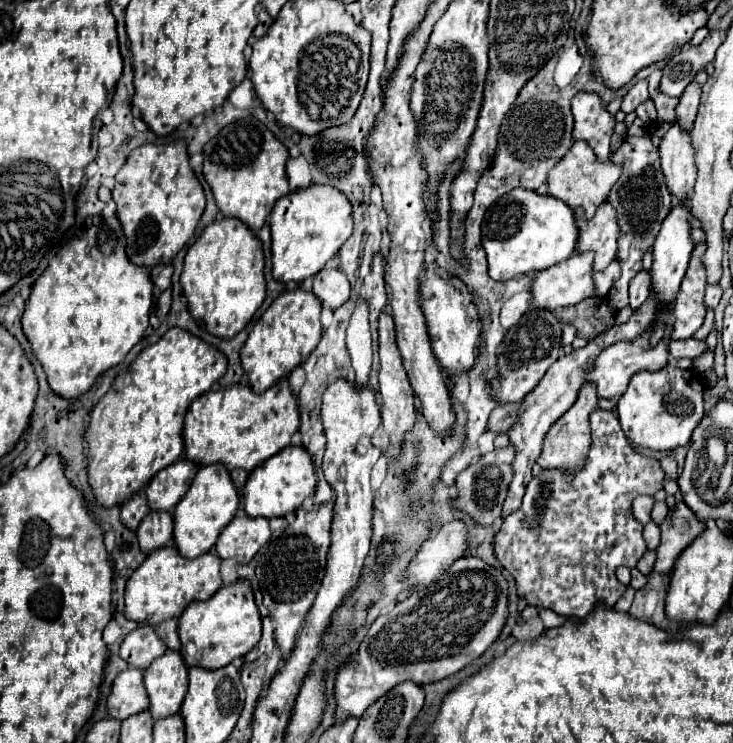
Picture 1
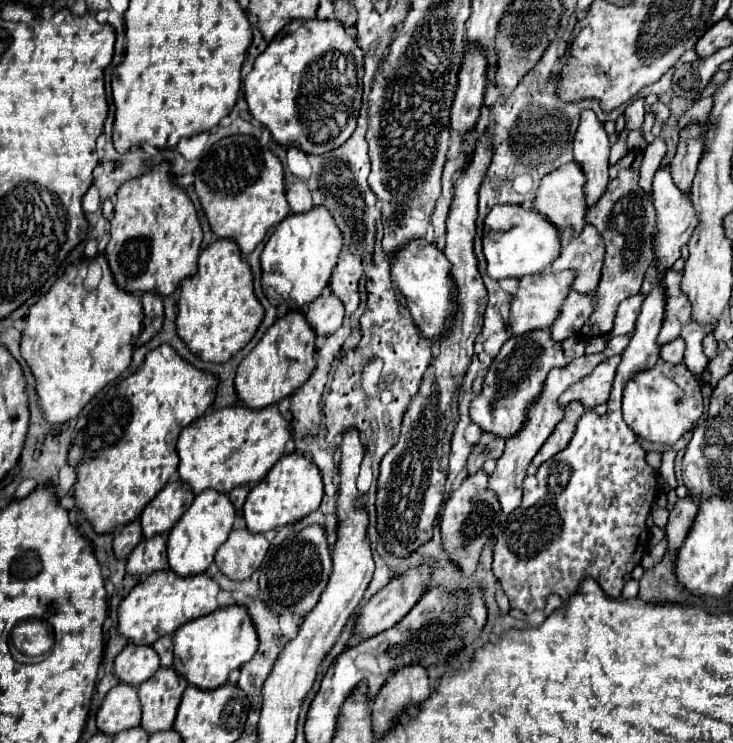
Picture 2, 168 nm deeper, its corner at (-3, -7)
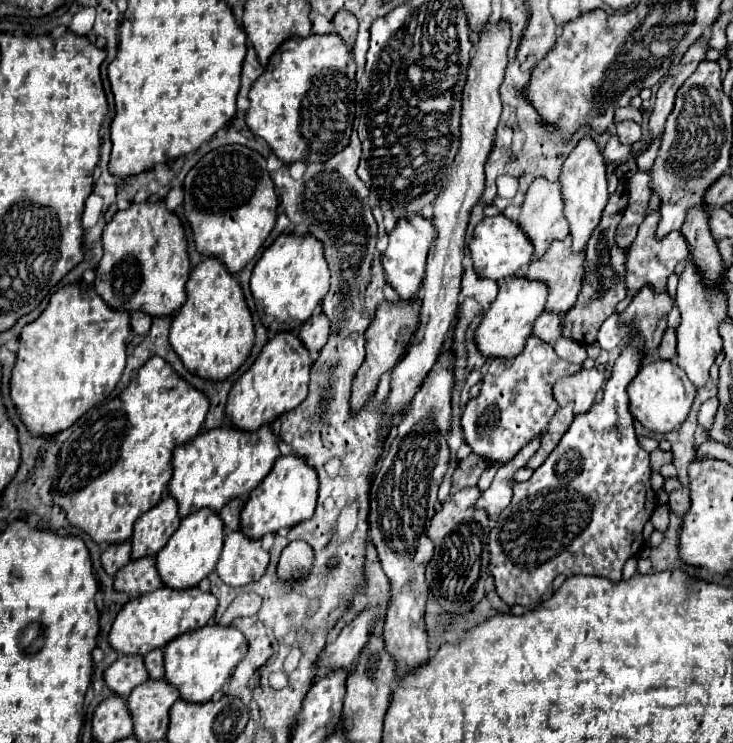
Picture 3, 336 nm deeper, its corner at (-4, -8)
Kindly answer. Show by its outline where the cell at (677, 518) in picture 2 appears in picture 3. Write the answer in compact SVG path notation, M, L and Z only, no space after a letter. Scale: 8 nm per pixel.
M681 490L681 492L673 492L669 494L669 506L671 506L671 512L677 516L677 518L683 518L691 506L691 498L689 498L689 492L687 490Z

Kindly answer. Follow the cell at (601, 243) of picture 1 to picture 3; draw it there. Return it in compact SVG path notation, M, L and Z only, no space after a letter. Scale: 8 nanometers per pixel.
M567 236L565 240L555 240L543 258L529 264L525 276L531 280L543 280L549 286L549 300L545 306L547 310L565 314L575 304L581 292L581 284L583 284L583 272L585 272L583 262L585 262L585 250L571 252L571 236Z

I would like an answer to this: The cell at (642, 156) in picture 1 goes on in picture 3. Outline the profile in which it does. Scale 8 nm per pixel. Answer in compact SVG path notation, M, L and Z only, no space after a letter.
M621 178L617 184L617 190L611 194L607 208L603 210L601 222L593 230L589 244L587 244L587 260L585 260L585 278L583 278L583 290L575 302L575 306L565 314L563 318L563 336L591 344L595 342L595 334L599 326L615 312L615 306L627 296L627 284L625 284L625 264L627 264L627 248L619 248L615 242L615 230L623 218L623 210L629 202L629 190L627 180Z

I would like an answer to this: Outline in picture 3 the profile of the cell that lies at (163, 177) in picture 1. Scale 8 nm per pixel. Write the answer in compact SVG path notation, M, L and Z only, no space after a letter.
M131 202L129 208L117 210L113 220L103 230L103 258L95 270L95 292L113 310L143 310L151 316L167 316L175 312L187 298L185 284L189 280L191 262L187 252L187 232L179 216L167 210L165 202Z

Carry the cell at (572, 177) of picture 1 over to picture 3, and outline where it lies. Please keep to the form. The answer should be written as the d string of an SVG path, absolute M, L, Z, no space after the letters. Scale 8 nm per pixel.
M535 178L535 182L529 186L529 190L525 194L525 202L521 206L521 214L519 214L517 222L521 224L523 232L529 234L529 238L535 246L535 260L547 252L547 248L553 240L567 238L569 226L567 226L567 220L563 216L563 192L561 192L559 180L551 182L547 178Z

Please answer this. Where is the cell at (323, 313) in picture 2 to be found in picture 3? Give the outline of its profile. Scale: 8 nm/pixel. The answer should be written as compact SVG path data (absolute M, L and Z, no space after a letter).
M323 312L313 314L307 322L303 322L299 330L299 338L303 340L305 348L313 354L325 346L325 342L329 340L329 334L331 334L331 322Z

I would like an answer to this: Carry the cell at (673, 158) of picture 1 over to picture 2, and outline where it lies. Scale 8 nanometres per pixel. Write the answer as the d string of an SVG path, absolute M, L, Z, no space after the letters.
M658 169L656 177L654 177L654 209L658 211L658 233L654 235L654 263L658 271L666 271L674 265L674 261L680 257L680 249L688 243L688 239L694 233L694 227L698 223L692 201L686 193L682 193L670 175L670 169Z

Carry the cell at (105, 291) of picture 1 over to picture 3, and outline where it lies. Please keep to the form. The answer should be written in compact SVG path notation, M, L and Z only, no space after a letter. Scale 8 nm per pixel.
M79 282L61 286L41 316L27 324L19 336L11 398L33 436L53 436L69 428L91 406L111 394L127 362L129 312L109 308L97 292L91 294L91 302L81 300L79 286Z

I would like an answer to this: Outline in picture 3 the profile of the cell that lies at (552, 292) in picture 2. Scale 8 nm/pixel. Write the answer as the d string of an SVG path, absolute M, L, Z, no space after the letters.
M513 276L509 280L501 280L499 296L491 304L491 308L485 312L483 322L479 324L477 334L475 334L479 352L487 358L489 356L505 356L505 358L517 356L523 350L527 338L531 336L535 320L545 310L547 294L549 294L547 284L539 280L529 280L525 276Z

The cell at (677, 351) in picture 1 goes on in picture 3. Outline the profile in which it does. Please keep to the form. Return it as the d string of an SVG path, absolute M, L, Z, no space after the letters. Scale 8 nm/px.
M667 328L661 346L659 346L659 356L663 360L673 360L677 356L677 338L675 338L675 328Z

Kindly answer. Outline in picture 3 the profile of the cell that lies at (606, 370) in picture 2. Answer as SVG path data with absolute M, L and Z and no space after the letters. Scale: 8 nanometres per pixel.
M583 368L579 374L571 378L563 378L553 386L555 400L559 406L565 406L567 402L575 404L575 414L585 414L597 396L597 392L605 386L605 368Z

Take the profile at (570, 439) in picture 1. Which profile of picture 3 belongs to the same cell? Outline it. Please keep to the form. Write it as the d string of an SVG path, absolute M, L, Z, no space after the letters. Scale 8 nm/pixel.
M565 406L565 408L559 408L559 410L555 412L555 416L551 418L551 422L549 422L549 426L547 426L543 438L541 438L541 448L539 448L537 454L527 462L527 466L529 466L531 470L537 470L537 468L545 462L545 458L553 452L553 448L559 444L559 440L563 438L563 434L569 430L573 418L575 418L573 406Z

